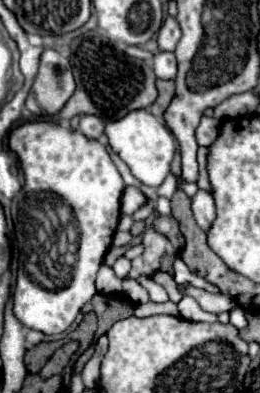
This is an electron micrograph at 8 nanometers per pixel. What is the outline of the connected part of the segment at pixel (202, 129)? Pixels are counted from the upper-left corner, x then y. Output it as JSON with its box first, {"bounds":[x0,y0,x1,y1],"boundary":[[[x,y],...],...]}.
{"bounds":[195,117,219,145],"boundary":[[[203,117],[197,131],[195,131],[195,137],[197,137],[197,143],[199,145],[211,145],[219,135],[219,121],[213,121],[211,117]]]}

